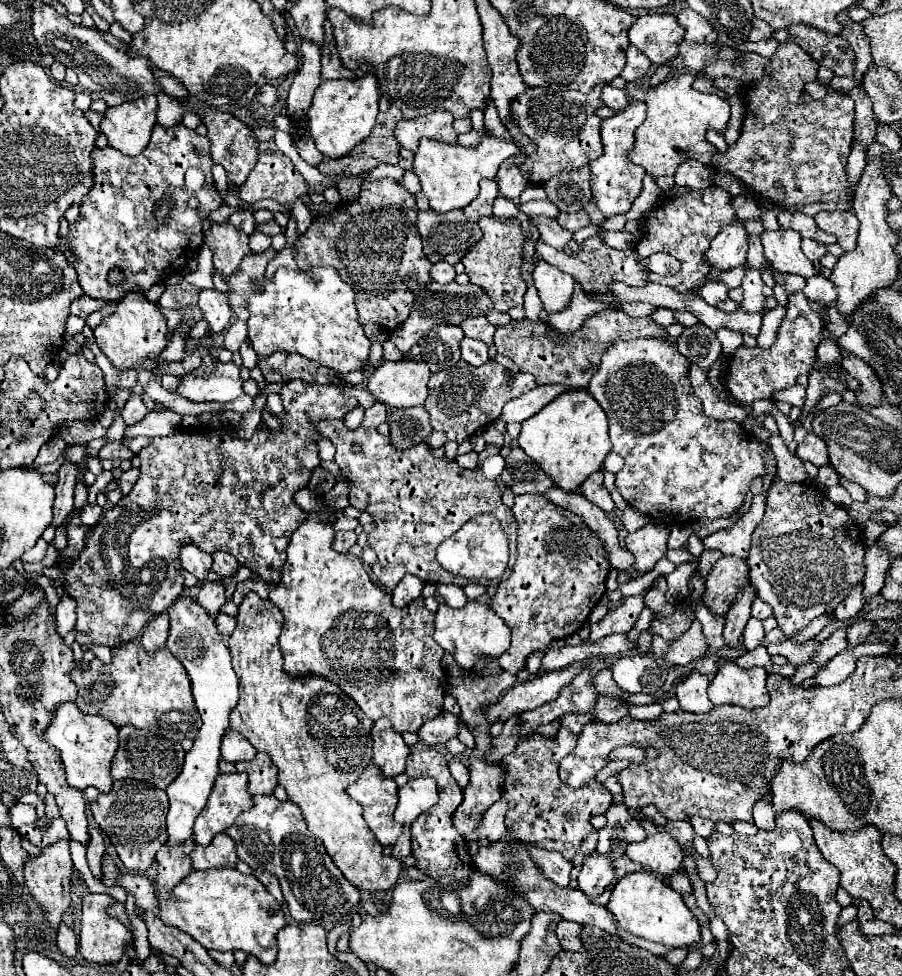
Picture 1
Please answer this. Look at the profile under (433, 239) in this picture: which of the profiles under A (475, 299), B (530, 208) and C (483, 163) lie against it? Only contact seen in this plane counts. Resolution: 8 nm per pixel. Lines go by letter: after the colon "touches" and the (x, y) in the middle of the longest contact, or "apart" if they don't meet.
A: apart
B: apart
C: touches (445, 211)

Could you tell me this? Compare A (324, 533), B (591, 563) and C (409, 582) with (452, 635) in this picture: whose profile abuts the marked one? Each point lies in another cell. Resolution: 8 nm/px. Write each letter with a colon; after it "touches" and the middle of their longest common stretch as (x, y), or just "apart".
A: touches (433, 635)
B: touches (506, 625)
C: apart

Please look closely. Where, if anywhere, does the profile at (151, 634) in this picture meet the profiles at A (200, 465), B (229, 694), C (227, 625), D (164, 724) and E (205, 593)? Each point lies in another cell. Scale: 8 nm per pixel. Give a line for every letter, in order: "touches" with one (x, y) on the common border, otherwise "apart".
A: touches (151, 619)
B: touches (168, 628)
C: apart
D: touches (149, 651)
E: apart

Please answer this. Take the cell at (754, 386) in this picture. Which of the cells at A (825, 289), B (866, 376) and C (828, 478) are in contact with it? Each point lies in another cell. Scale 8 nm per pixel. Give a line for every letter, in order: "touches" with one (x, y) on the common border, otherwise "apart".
A: touches (811, 302)
B: apart
C: apart

